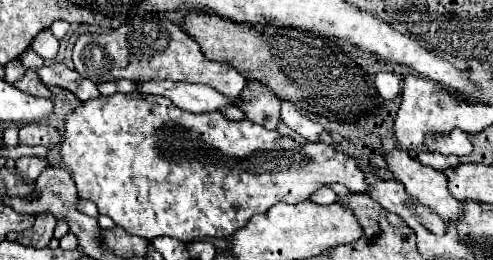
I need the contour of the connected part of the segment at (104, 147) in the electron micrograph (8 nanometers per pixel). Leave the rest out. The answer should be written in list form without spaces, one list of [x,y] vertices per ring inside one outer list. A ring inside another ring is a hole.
[[[114,93],[114,95],[108,95],[108,97],[98,97],[98,99],[92,99],[92,101],[84,101],[80,107],[74,109],[74,113],[70,113],[70,117],[66,121],[66,137],[62,141],[60,153],[62,153],[64,165],[72,173],[72,179],[74,179],[76,189],[78,189],[78,197],[96,203],[96,207],[102,215],[108,215],[118,227],[126,229],[130,235],[138,235],[138,237],[146,237],[146,239],[154,239],[154,237],[160,237],[160,235],[180,239],[182,243],[190,243],[190,241],[196,241],[200,237],[222,237],[222,239],[226,239],[228,235],[232,235],[234,231],[244,227],[250,217],[254,217],[258,213],[266,213],[272,205],[276,205],[280,201],[284,201],[284,203],[306,201],[308,195],[312,191],[316,191],[316,187],[330,185],[330,183],[342,183],[352,193],[368,193],[370,191],[370,183],[366,181],[366,175],[352,163],[352,159],[346,153],[342,153],[340,149],[336,149],[332,145],[326,145],[326,143],[304,143],[304,145],[300,145],[300,143],[292,141],[290,137],[278,135],[278,131],[268,131],[268,129],[264,129],[264,127],[260,127],[260,125],[256,125],[248,119],[230,121],[220,111],[214,111],[212,115],[196,115],[196,113],[190,113],[190,111],[182,111],[168,97],[162,97],[162,95]]]

